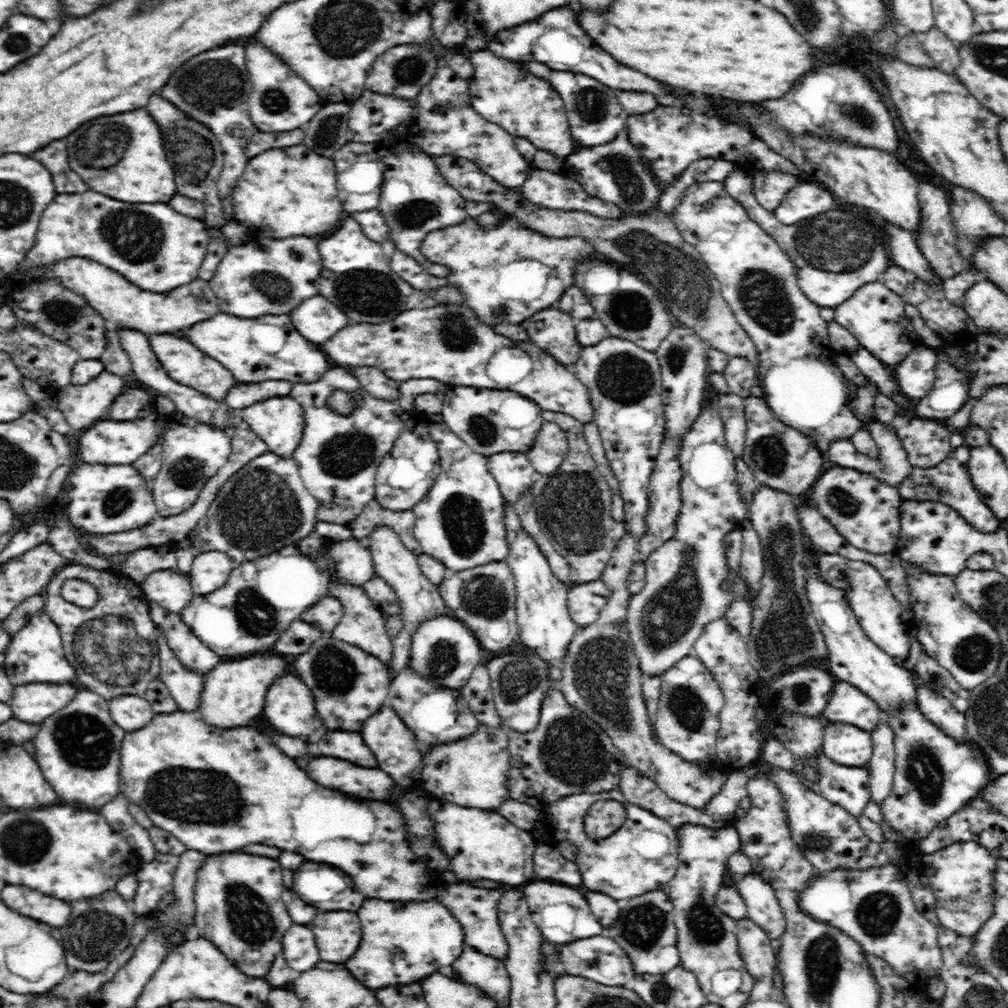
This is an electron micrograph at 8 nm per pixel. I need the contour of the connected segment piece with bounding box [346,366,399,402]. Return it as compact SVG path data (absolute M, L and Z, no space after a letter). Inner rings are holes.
M356 366L348 367L346 371L360 380L362 388L368 391L370 395L397 402L398 382L394 382L382 374L379 369L372 366Z

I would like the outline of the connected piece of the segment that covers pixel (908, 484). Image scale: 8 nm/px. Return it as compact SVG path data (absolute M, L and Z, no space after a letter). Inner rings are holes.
M960 445L952 450L942 462L932 468L914 465L899 484L899 493L902 500L934 501L947 504L960 516L963 516L976 530L982 533L991 533L1000 526L1001 520L994 515L973 483L969 473L970 450L970 446Z

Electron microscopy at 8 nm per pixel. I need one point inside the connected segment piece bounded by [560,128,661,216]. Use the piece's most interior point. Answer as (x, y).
(616, 172)

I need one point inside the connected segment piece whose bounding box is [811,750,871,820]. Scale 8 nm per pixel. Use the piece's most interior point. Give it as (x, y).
(849, 787)

